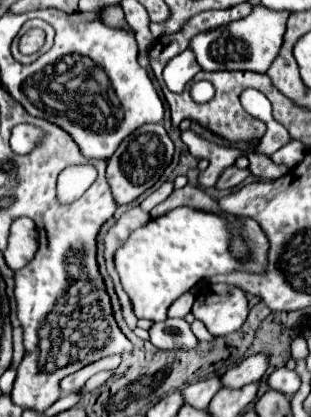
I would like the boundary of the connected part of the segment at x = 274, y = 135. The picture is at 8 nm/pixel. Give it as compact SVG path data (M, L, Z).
M272 119L272 121L268 121L268 131L266 131L266 135L262 137L260 145L254 147L254 149L248 149L248 151L250 151L250 153L262 153L262 155L268 155L268 157L270 157L274 151L278 151L278 149L284 147L286 143L290 143L288 131L286 131L280 123L276 123L276 121Z

